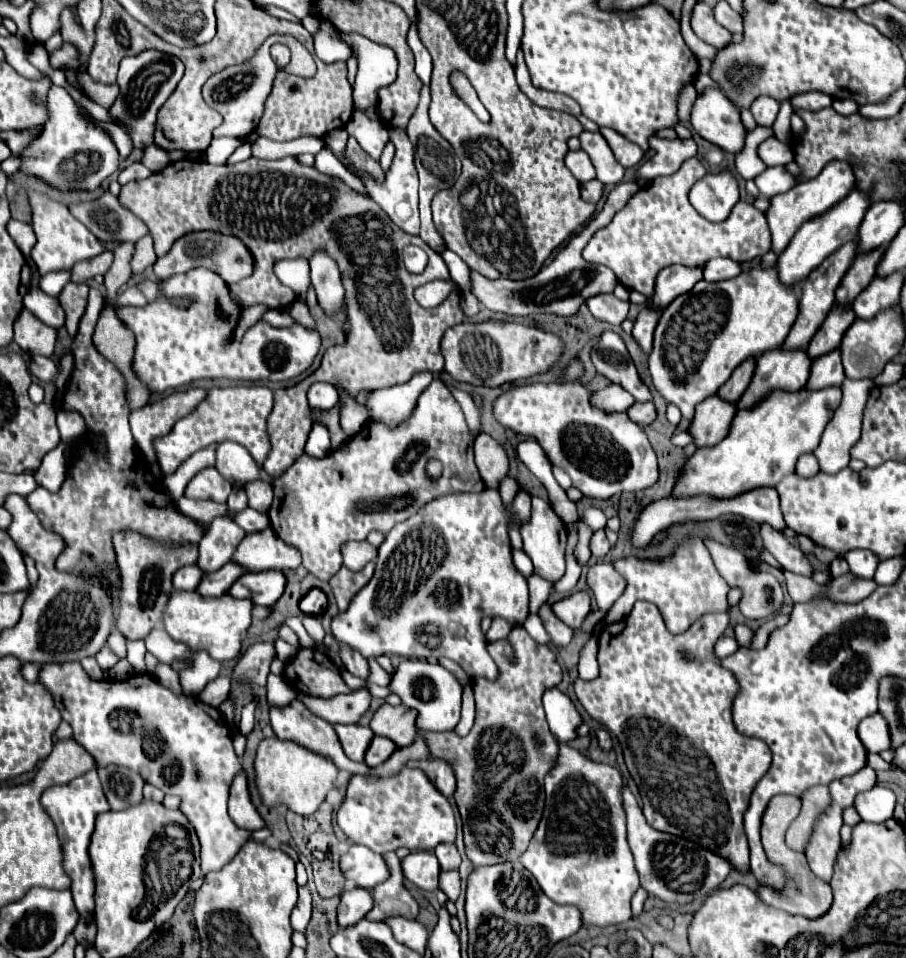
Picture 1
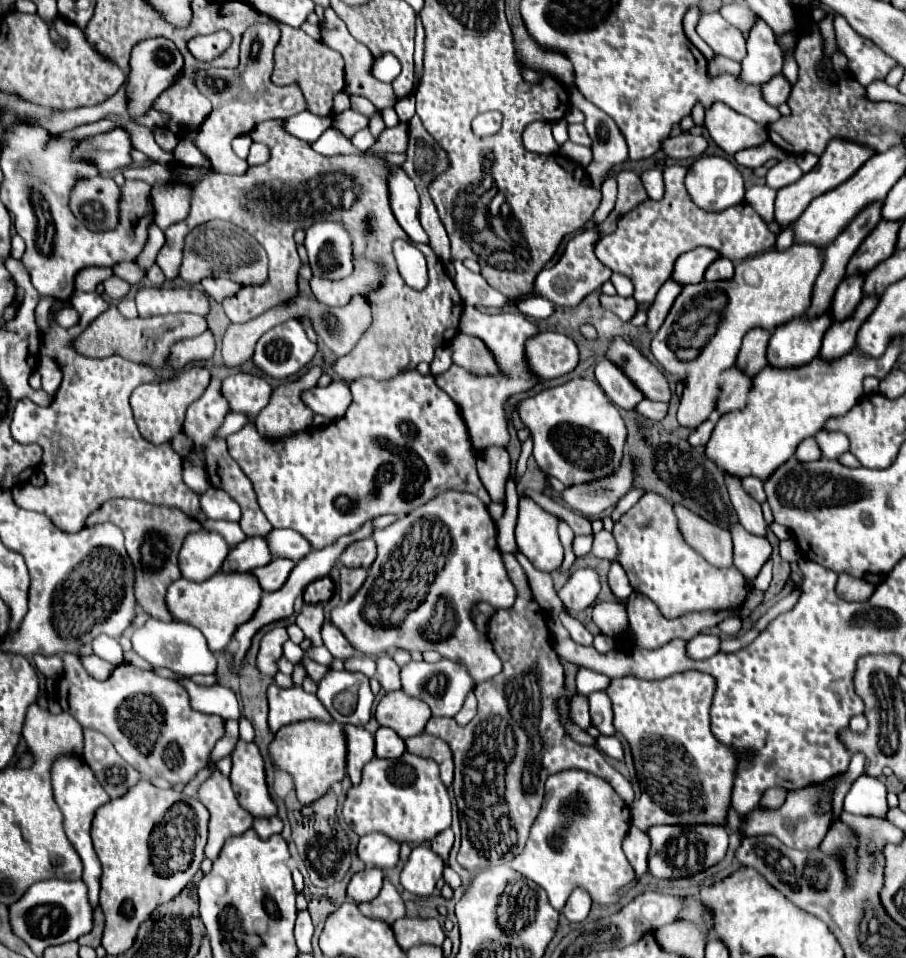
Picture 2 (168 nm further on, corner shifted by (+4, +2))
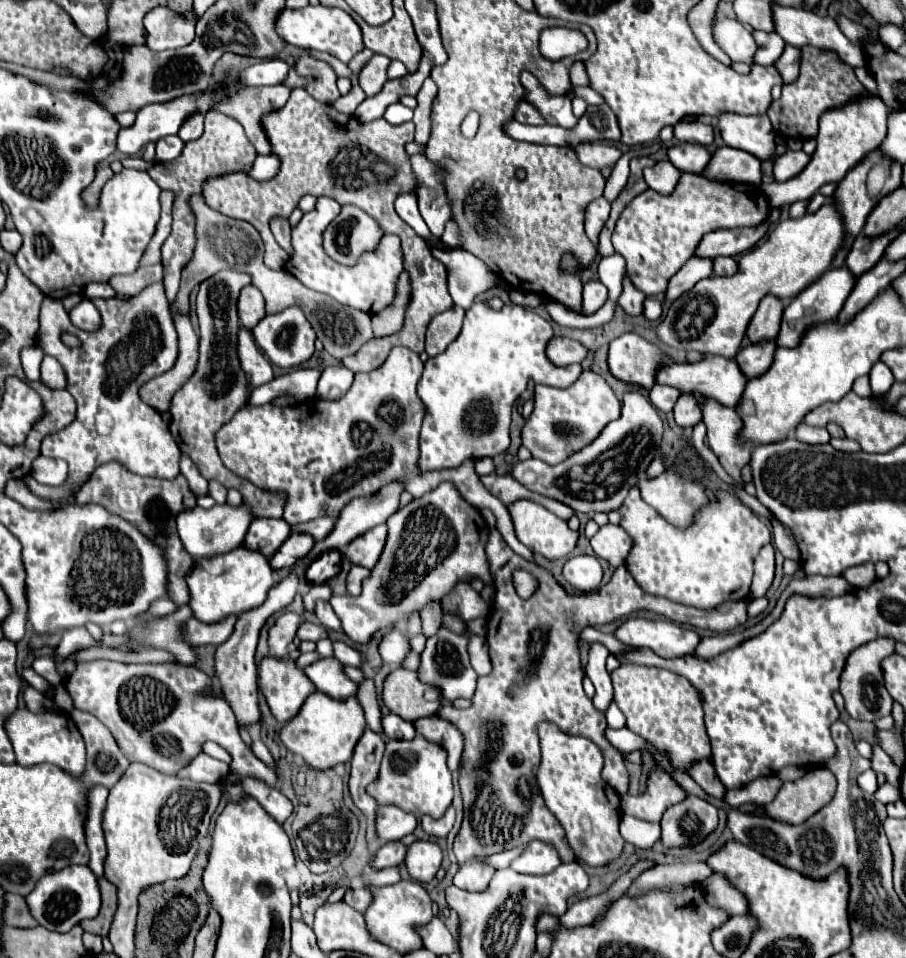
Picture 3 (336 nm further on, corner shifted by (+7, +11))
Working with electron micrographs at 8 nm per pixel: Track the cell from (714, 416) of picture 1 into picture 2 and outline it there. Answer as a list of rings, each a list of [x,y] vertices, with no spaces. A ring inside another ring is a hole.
[[[738,366],[722,372],[722,396],[718,400],[716,416],[742,410],[748,402],[748,394],[752,388],[750,384],[752,384],[752,378],[746,376]]]

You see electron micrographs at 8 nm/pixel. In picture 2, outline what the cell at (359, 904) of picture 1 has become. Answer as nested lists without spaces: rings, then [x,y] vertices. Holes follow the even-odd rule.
[[[366,866],[362,872],[352,876],[352,880],[348,884],[348,896],[354,898],[356,902],[370,902],[372,898],[378,896],[384,876],[386,876],[386,872],[382,868]]]

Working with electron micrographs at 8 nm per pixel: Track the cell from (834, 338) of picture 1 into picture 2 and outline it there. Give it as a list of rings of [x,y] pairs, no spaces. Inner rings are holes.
[[[846,276],[832,300],[832,318],[834,320],[844,320],[846,316],[850,316],[850,312],[854,312],[854,308],[858,306],[858,302],[862,300],[864,292],[862,292],[862,280],[864,276]]]

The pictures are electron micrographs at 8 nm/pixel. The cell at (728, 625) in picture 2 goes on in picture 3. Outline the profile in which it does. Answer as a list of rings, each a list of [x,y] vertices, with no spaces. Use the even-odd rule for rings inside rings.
[[[493,529],[489,535],[487,557],[489,557],[491,573],[495,575],[495,589],[497,589],[493,607],[487,617],[487,643],[489,643],[493,671],[487,677],[479,677],[477,691],[471,699],[473,705],[467,711],[457,711],[451,705],[441,705],[437,711],[439,717],[459,727],[465,739],[465,753],[461,755],[461,763],[459,763],[459,787],[463,795],[463,805],[467,807],[467,811],[471,811],[471,823],[461,825],[455,837],[455,855],[457,861],[463,863],[465,859],[471,859],[473,855],[479,853],[499,853],[501,847],[497,843],[507,843],[511,835],[519,835],[521,823],[517,823],[517,819],[521,819],[523,829],[517,839],[517,847],[531,839],[541,839],[545,843],[555,845],[561,859],[569,859],[573,855],[567,849],[565,837],[561,835],[561,827],[557,819],[553,819],[553,815],[547,811],[541,791],[537,787],[535,769],[541,763],[537,725],[541,721],[549,721],[555,723],[561,731],[569,731],[571,735],[581,735],[585,739],[591,739],[593,743],[599,743],[604,759],[601,772],[603,780],[607,781],[619,795],[625,795],[629,785],[629,775],[623,765],[621,753],[605,739],[603,733],[607,727],[605,715],[593,707],[593,703],[587,699],[583,691],[581,685],[583,669],[579,663],[575,631],[579,631],[585,625],[609,623],[615,617],[629,615],[631,611],[637,609],[651,609],[675,623],[721,633],[721,631],[731,631],[747,621],[745,601],[727,601],[721,603],[719,607],[713,607],[711,611],[673,603],[669,599],[643,593],[641,587],[631,577],[631,573],[625,569],[625,565],[617,567],[613,579],[597,593],[567,595],[551,577],[551,573],[515,555],[511,547],[503,543],[503,537],[499,535],[497,529]],[[517,569],[529,571],[539,583],[539,587],[529,599],[521,599],[513,587],[513,571]],[[483,771],[489,771],[491,783],[483,779]],[[491,787],[499,799],[495,799]],[[499,801],[509,813],[503,811]],[[475,835],[481,841],[485,841],[485,845],[483,843],[479,845],[479,839],[475,839]]]

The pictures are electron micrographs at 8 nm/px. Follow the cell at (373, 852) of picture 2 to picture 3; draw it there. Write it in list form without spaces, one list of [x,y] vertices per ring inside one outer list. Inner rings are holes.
[[[379,807],[375,815],[375,829],[383,843],[399,841],[405,835],[413,833],[417,825],[417,817],[409,815],[397,807]]]

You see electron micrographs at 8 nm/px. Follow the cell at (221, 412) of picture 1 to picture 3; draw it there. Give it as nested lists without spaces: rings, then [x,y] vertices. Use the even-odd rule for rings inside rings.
[[[249,329],[239,331],[239,363],[243,367],[243,373],[247,375],[247,389],[253,391],[255,387],[269,383],[273,379],[273,369],[269,359],[259,351],[259,347],[253,341],[253,335]]]

